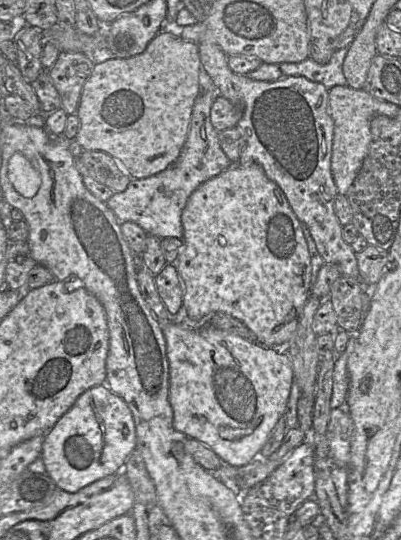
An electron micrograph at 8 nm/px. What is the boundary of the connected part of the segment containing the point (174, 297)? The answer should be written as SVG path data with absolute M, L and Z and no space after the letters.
M169 263L155 276L157 291L171 317L180 317L183 310L183 287L175 265Z

